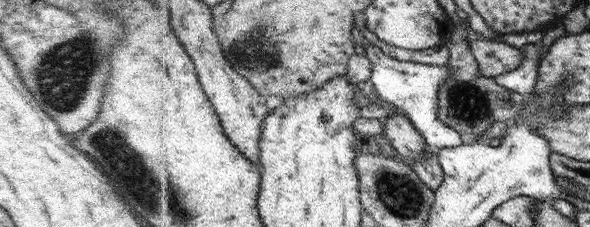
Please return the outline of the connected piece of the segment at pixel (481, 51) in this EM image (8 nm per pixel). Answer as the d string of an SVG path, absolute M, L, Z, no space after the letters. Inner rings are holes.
M474 40L468 43L471 54L476 58L478 73L482 77L494 78L520 67L521 48L494 40Z

